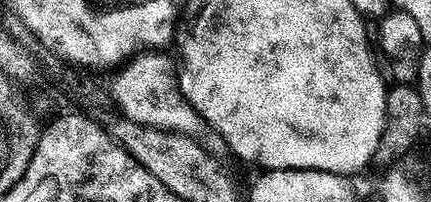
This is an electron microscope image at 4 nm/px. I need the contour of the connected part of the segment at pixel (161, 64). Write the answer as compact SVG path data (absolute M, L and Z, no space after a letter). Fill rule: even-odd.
M161 50L139 54L116 73L118 76L113 80L111 96L116 107L117 104L121 107L124 119L133 120L136 124L150 124L153 128L177 130L182 127L180 124L185 116L194 115L194 106L186 99L179 83L178 69L165 55Z

